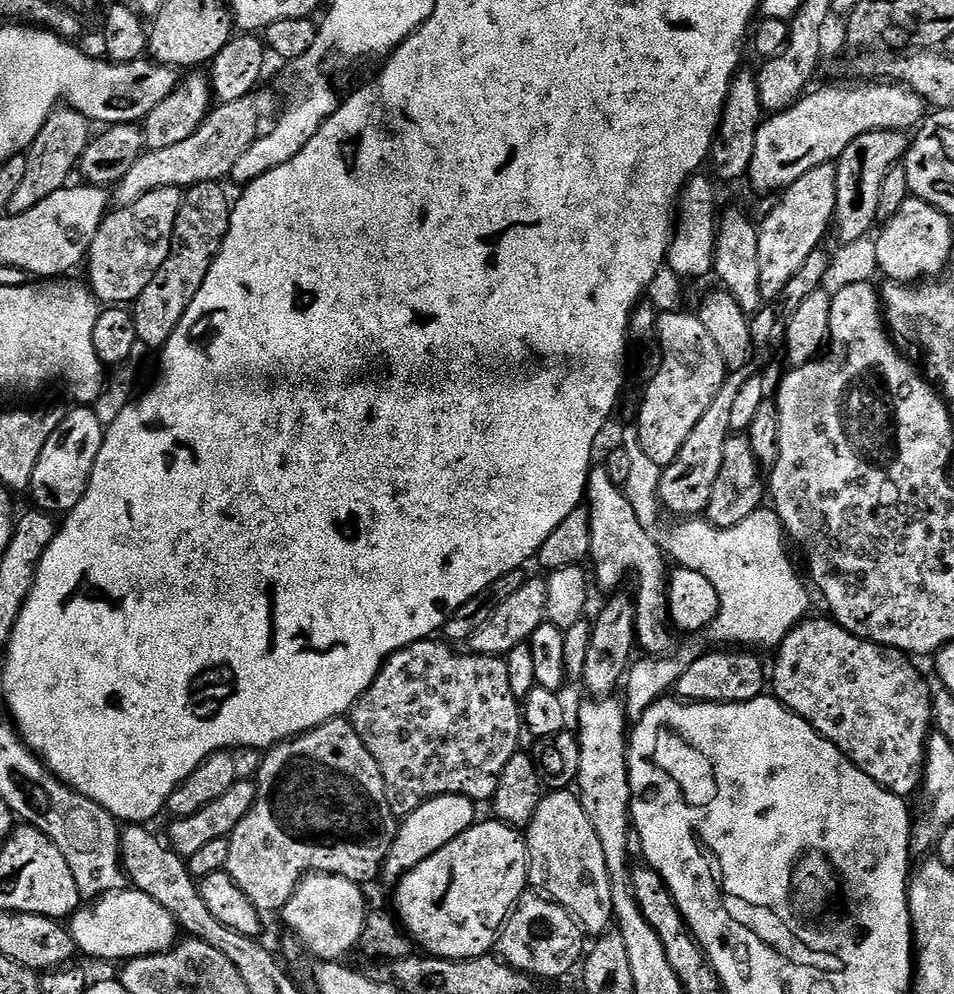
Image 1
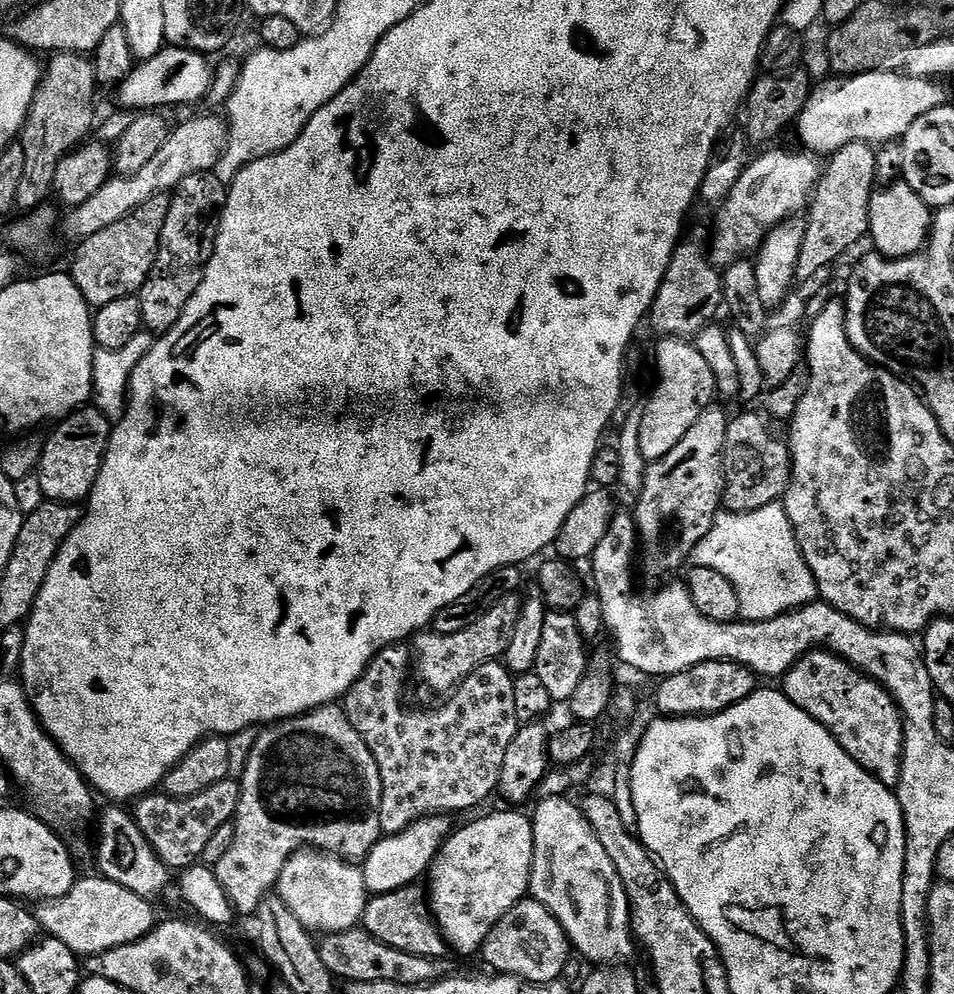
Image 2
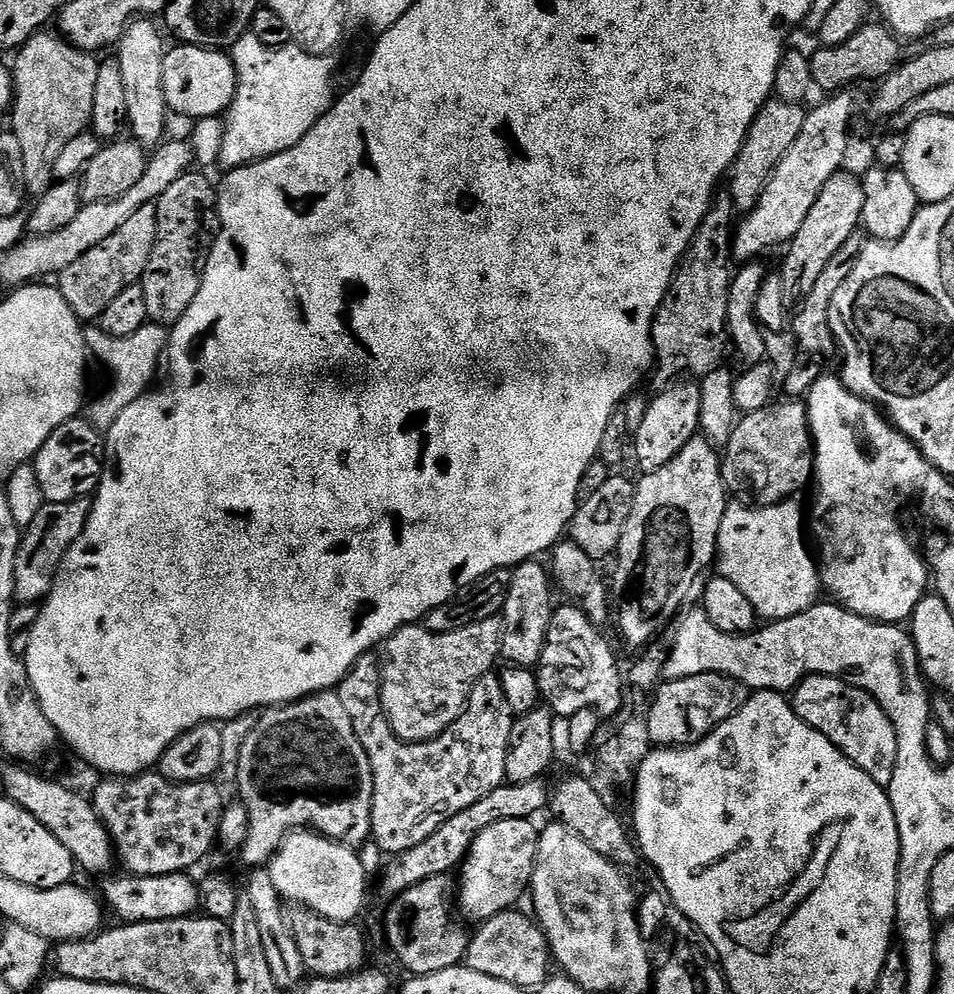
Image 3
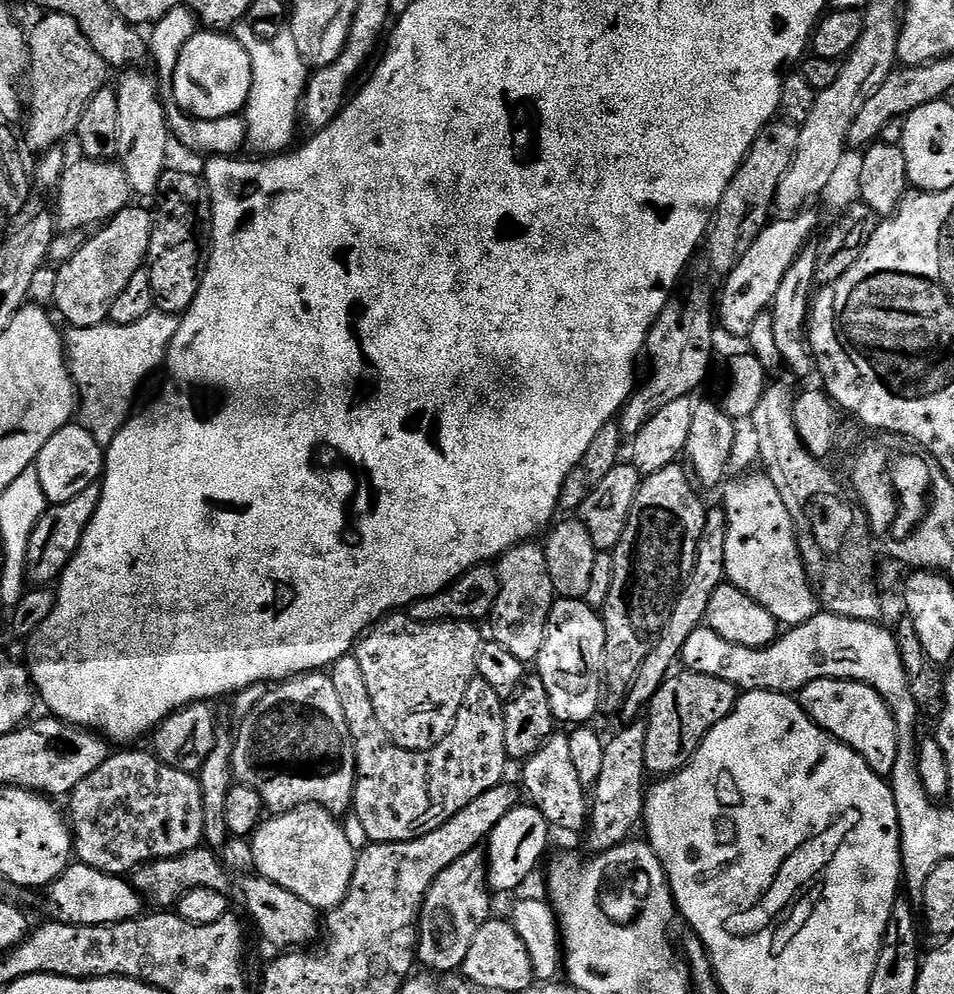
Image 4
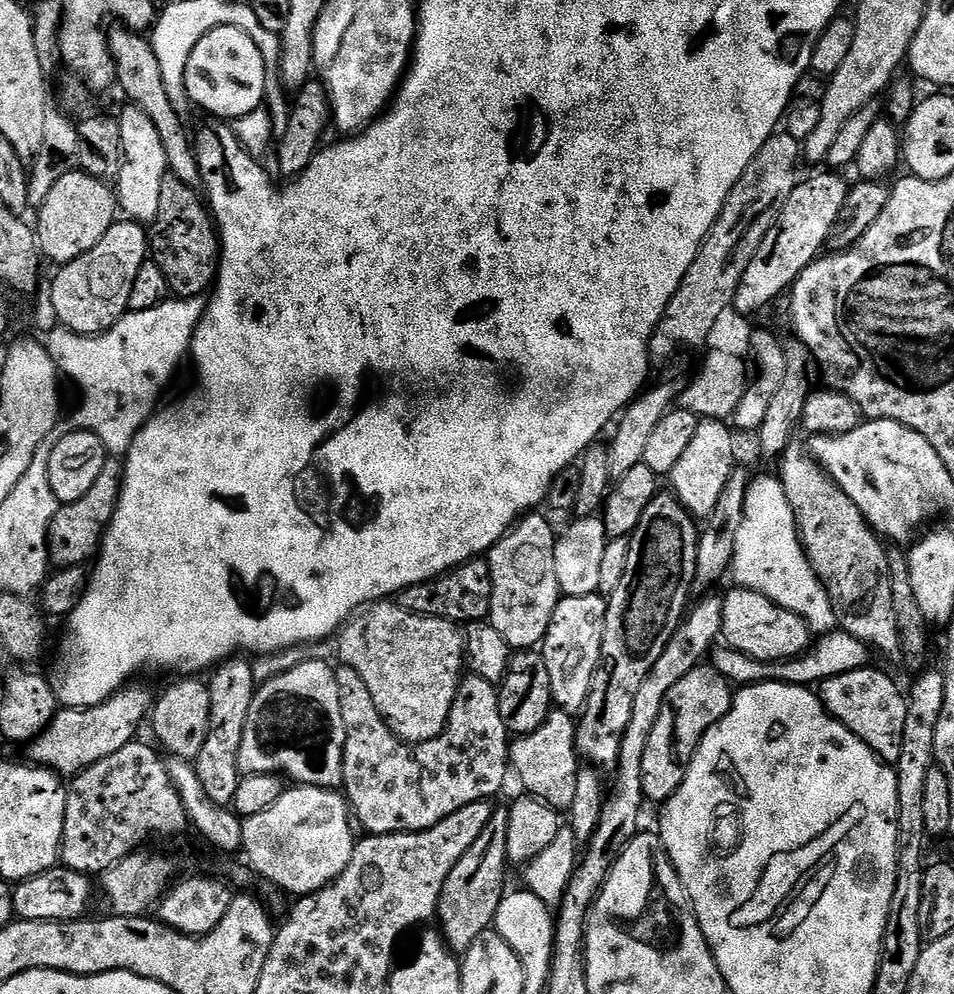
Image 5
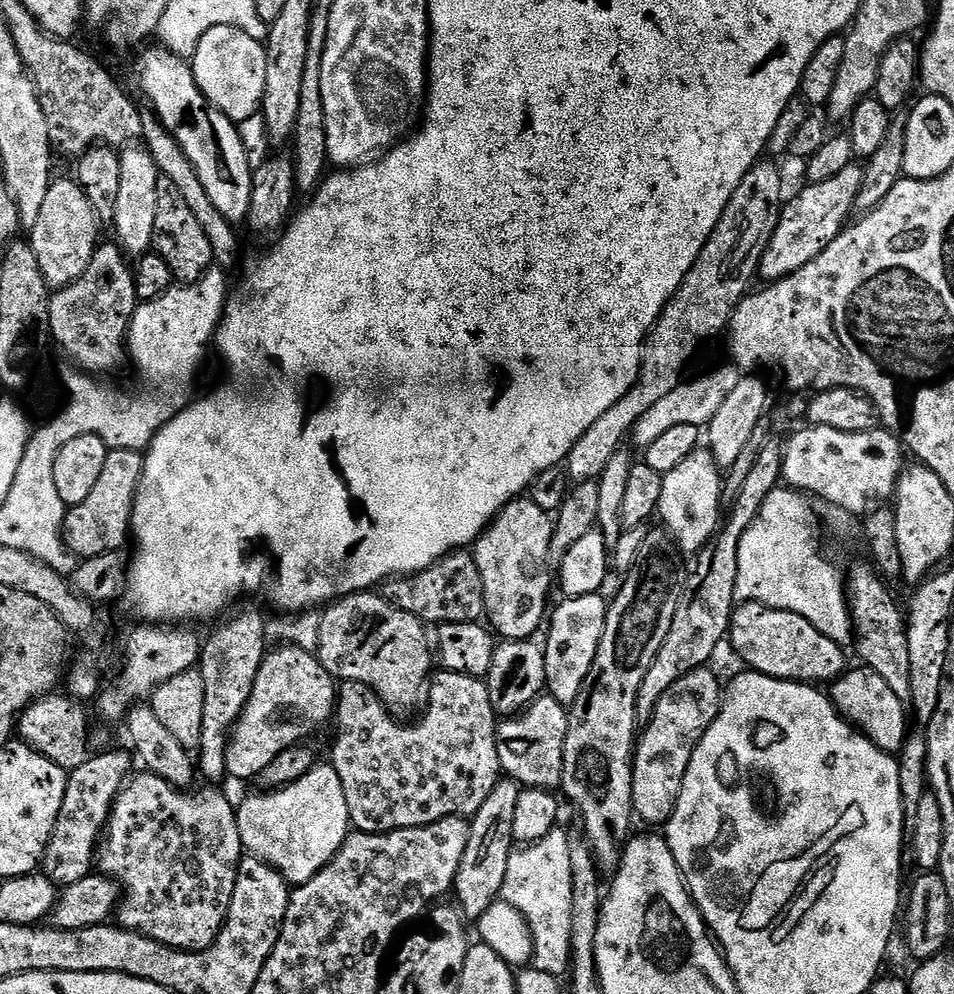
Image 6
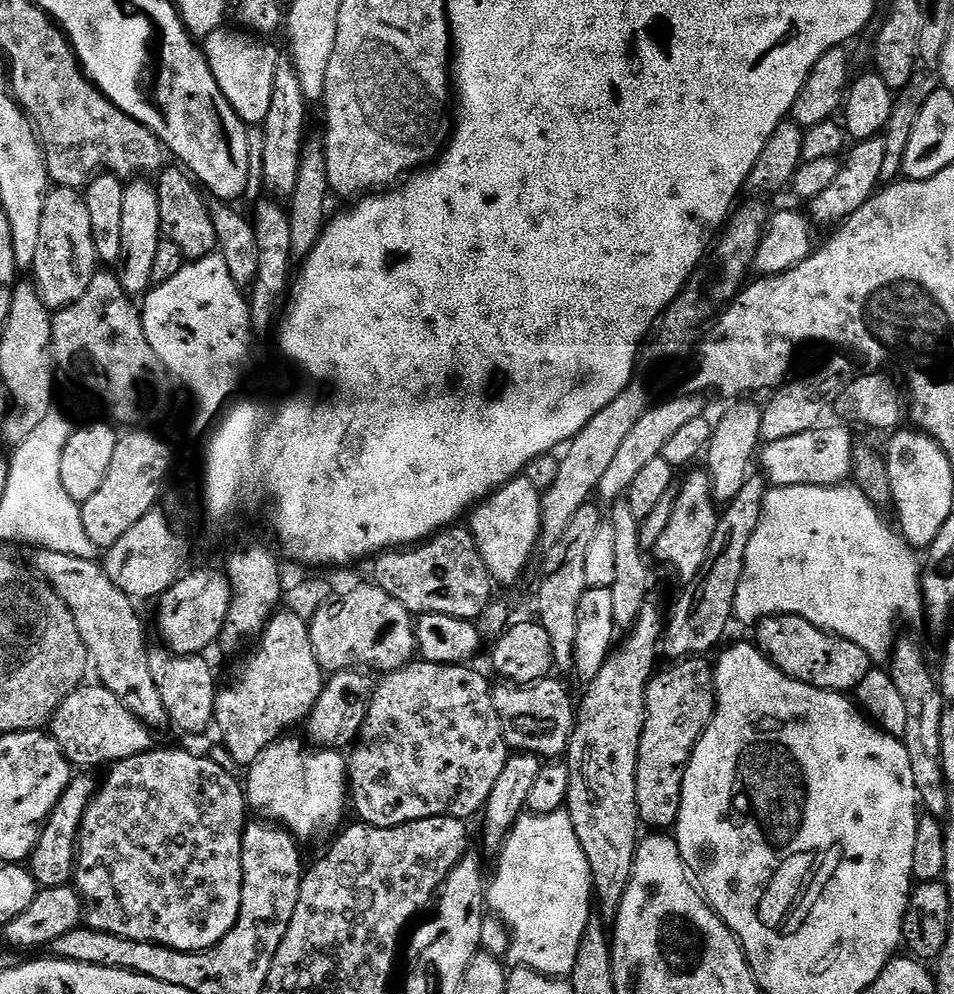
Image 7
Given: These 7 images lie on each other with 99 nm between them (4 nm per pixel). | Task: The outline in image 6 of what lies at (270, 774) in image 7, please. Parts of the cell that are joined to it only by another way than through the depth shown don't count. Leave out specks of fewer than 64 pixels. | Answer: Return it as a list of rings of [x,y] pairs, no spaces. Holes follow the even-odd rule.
[[[330,766],[312,768],[302,778],[285,788],[265,791],[264,796],[248,796],[239,802],[236,811],[238,840],[251,855],[274,865],[289,885],[299,886],[310,882],[314,874],[322,871],[335,858],[350,835],[350,810],[346,806],[346,794],[342,794],[342,778]]]

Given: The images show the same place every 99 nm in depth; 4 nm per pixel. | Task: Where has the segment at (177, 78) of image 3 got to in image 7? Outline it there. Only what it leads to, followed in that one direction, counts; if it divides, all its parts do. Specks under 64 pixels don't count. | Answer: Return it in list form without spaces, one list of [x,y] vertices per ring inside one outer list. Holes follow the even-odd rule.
[[[222,26],[218,31],[211,32],[209,36],[203,37],[202,51],[204,57],[208,60],[210,70],[218,82],[224,97],[230,102],[230,106],[236,111],[237,117],[245,125],[260,126],[263,125],[266,114],[270,114],[270,98],[274,94],[274,78],[276,69],[281,63],[282,57],[275,52],[268,44],[263,44],[263,39],[249,34],[244,30],[235,30],[231,32],[228,26]]]

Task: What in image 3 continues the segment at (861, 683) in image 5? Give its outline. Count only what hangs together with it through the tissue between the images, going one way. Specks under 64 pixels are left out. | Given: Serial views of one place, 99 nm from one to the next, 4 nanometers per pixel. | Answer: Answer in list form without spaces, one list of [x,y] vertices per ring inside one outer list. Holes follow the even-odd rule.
[[[805,676],[790,693],[790,703],[798,718],[814,730],[826,734],[838,750],[850,758],[874,782],[887,786],[894,778],[894,758],[898,758],[898,742],[890,718],[868,692],[856,688],[836,676]]]

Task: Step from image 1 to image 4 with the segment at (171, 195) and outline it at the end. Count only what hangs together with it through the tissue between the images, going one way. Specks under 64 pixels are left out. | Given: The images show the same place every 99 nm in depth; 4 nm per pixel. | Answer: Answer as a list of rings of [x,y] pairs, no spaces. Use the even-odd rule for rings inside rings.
[[[129,206],[123,208],[118,215],[113,216],[99,230],[93,231],[89,240],[85,239],[76,253],[64,264],[59,265],[56,272],[56,308],[69,321],[73,328],[82,326],[94,326],[102,324],[108,320],[110,306],[114,306],[114,298],[122,294],[122,290],[138,274],[138,270],[145,267],[150,250],[150,238],[152,237],[152,217],[153,213],[144,208]]]

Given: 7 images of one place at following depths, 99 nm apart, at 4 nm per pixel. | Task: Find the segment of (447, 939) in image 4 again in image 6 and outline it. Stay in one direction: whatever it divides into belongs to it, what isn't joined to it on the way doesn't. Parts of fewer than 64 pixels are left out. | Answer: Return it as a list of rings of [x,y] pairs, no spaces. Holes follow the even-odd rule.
[[[502,778],[496,783],[494,790],[490,790],[486,802],[482,802],[475,816],[471,817],[470,842],[466,846],[466,854],[462,854],[454,885],[454,896],[457,896],[455,899],[465,917],[479,918],[486,914],[492,903],[501,899],[506,882],[506,866],[510,866],[514,851],[514,810],[518,806],[520,791],[522,785],[518,781]]]

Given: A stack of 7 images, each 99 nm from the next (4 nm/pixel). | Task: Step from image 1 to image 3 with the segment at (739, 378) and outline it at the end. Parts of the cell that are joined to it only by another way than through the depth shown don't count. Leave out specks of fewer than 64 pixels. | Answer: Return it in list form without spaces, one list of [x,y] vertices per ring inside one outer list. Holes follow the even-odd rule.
[[[703,434],[696,435],[693,440],[690,442],[686,442],[686,446],[682,446],[682,450],[678,450],[678,454],[674,454],[674,458],[670,458],[670,462],[666,462],[666,466],[662,466],[658,470],[654,470],[653,472],[643,473],[639,477],[641,480],[638,480],[636,484],[636,493],[634,494],[634,502],[632,503],[632,509],[630,510],[630,518],[626,518],[626,526],[622,530],[622,538],[620,539],[620,546],[616,549],[614,553],[614,561],[616,560],[616,573],[613,574],[612,580],[610,579],[610,596],[614,601],[614,624],[616,620],[616,624],[620,627],[620,636],[625,640],[626,643],[629,644],[632,648],[637,648],[637,650],[643,649],[645,646],[650,645],[657,639],[656,636],[660,631],[663,630],[664,627],[671,625],[673,621],[677,619],[678,613],[685,607],[684,599],[687,598],[688,595],[692,592],[692,587],[696,584],[696,579],[700,576],[700,571],[703,570],[704,567],[707,566],[708,563],[713,563],[714,557],[716,556],[716,539],[718,538],[718,530],[722,526],[722,518],[724,517],[724,509],[726,507],[726,501],[724,501],[724,496],[726,497],[726,489],[724,487],[724,473],[722,471],[722,456],[718,451],[717,445],[713,444],[711,440],[707,440]]]

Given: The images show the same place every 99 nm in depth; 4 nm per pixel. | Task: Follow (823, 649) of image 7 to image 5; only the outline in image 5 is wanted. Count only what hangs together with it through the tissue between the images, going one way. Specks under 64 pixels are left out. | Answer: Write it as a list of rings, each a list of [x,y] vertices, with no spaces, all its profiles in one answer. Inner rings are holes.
[[[732,586],[722,596],[723,643],[736,652],[746,654],[763,664],[778,664],[785,660],[795,660],[803,656],[813,643],[814,636],[807,622],[798,614],[775,604],[766,594],[758,594],[749,588]]]

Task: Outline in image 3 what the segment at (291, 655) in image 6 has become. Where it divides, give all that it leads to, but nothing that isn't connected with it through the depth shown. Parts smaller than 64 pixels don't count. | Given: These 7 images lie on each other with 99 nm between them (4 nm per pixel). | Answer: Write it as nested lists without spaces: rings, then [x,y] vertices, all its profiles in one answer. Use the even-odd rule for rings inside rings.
[[[339,691],[316,692],[305,700],[292,704],[278,704],[261,711],[257,725],[242,746],[238,768],[238,793],[250,810],[250,835],[240,851],[240,858],[249,867],[263,867],[275,856],[293,830],[309,828],[359,849],[369,843],[372,834],[372,799],[374,778],[370,770],[370,758],[354,734],[350,717],[342,707]]]

